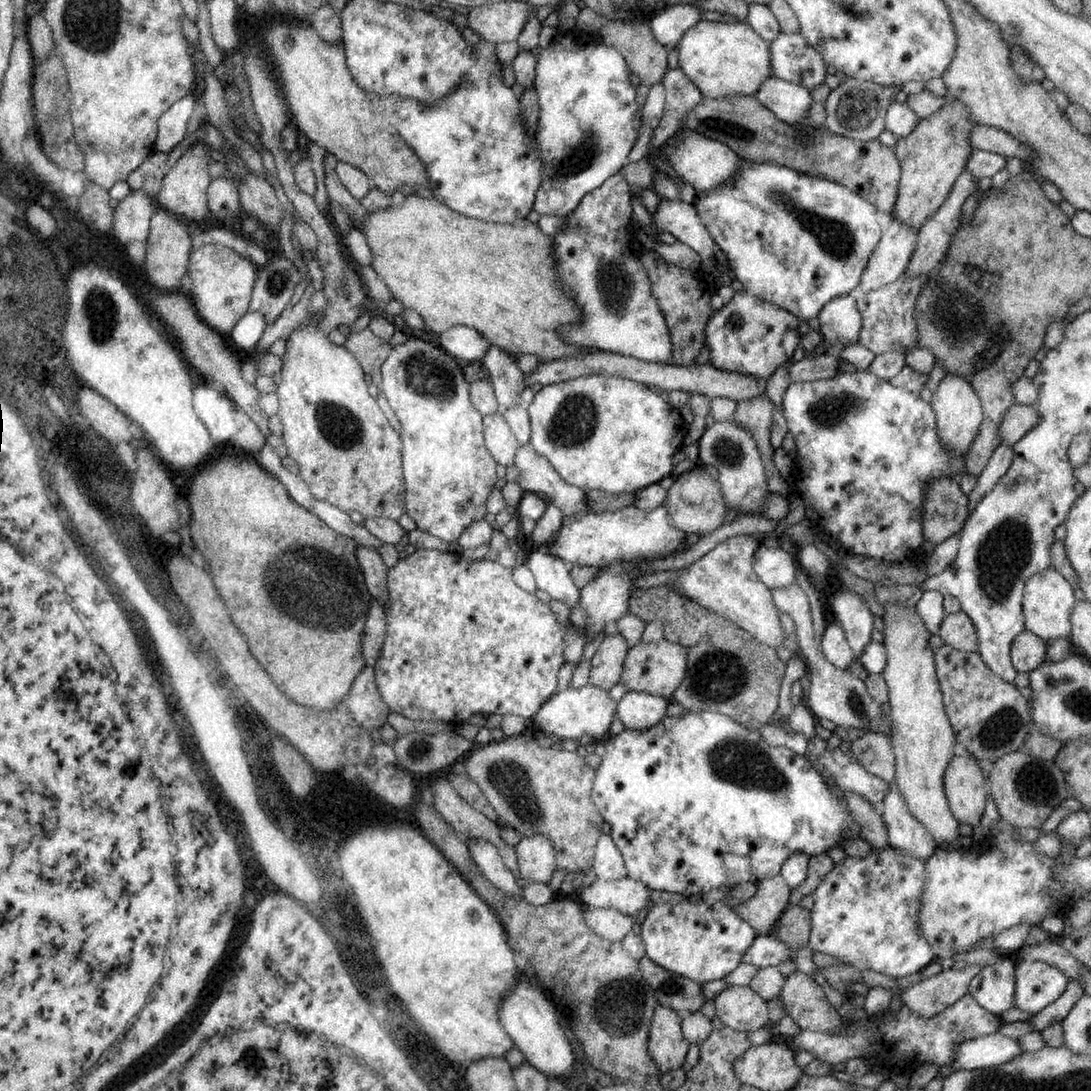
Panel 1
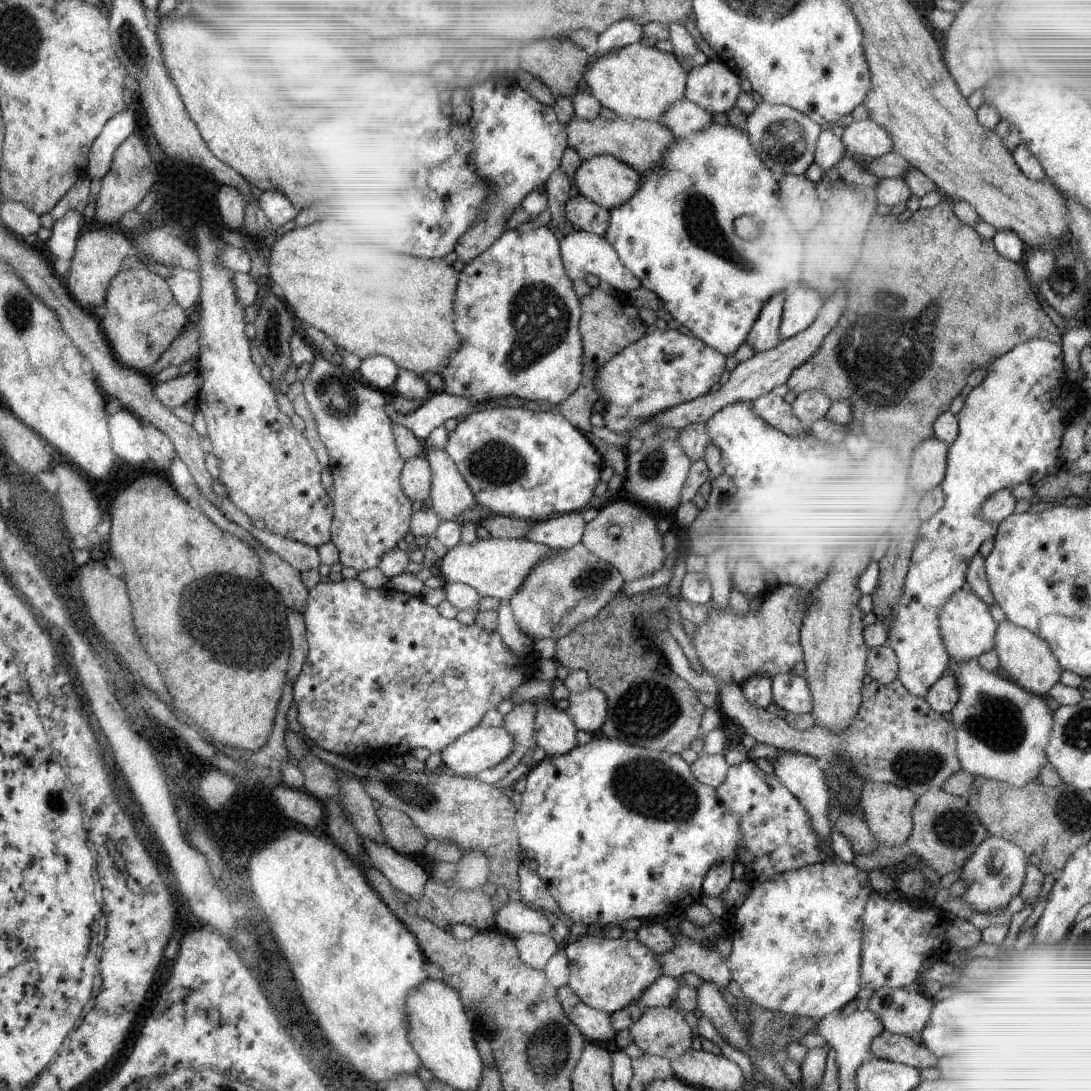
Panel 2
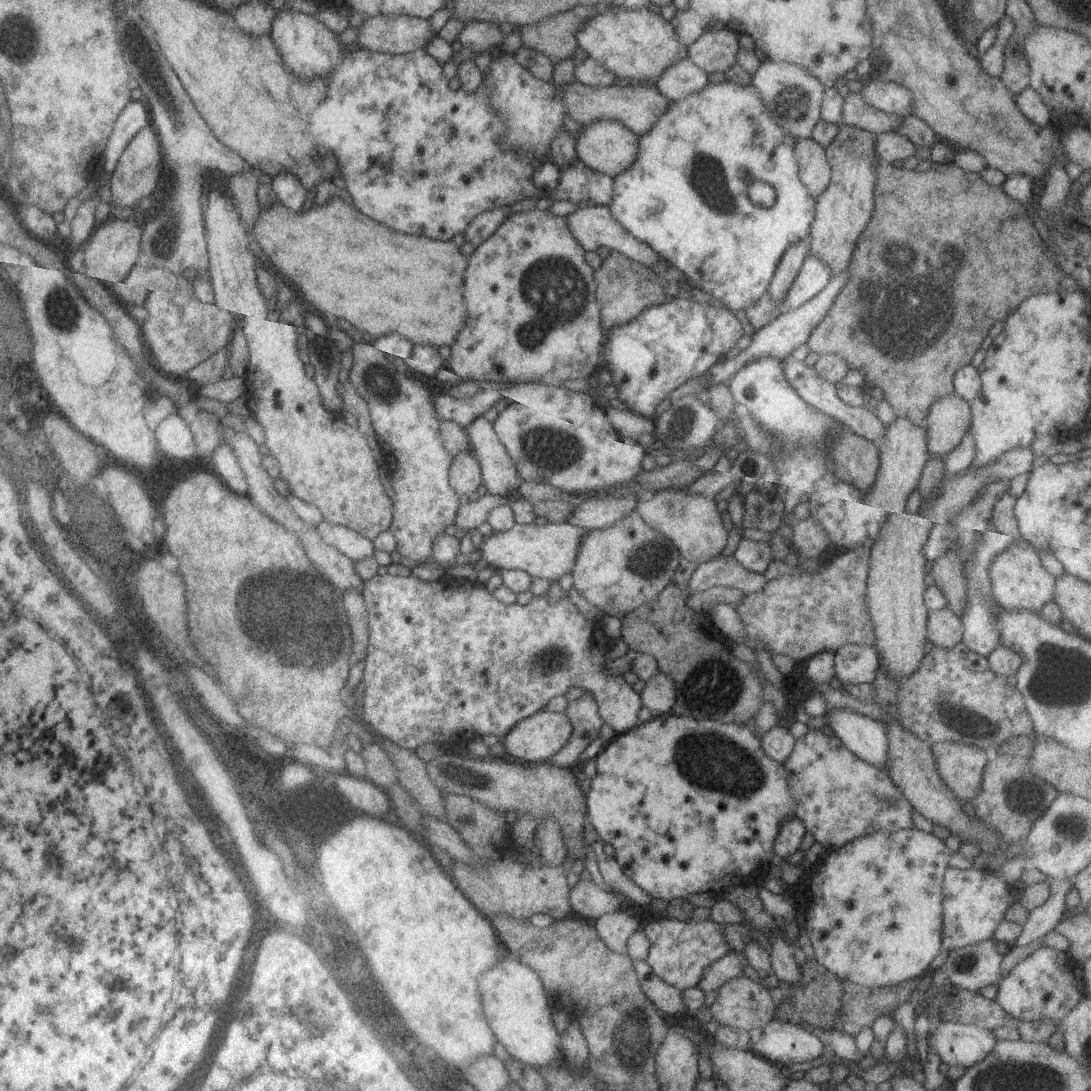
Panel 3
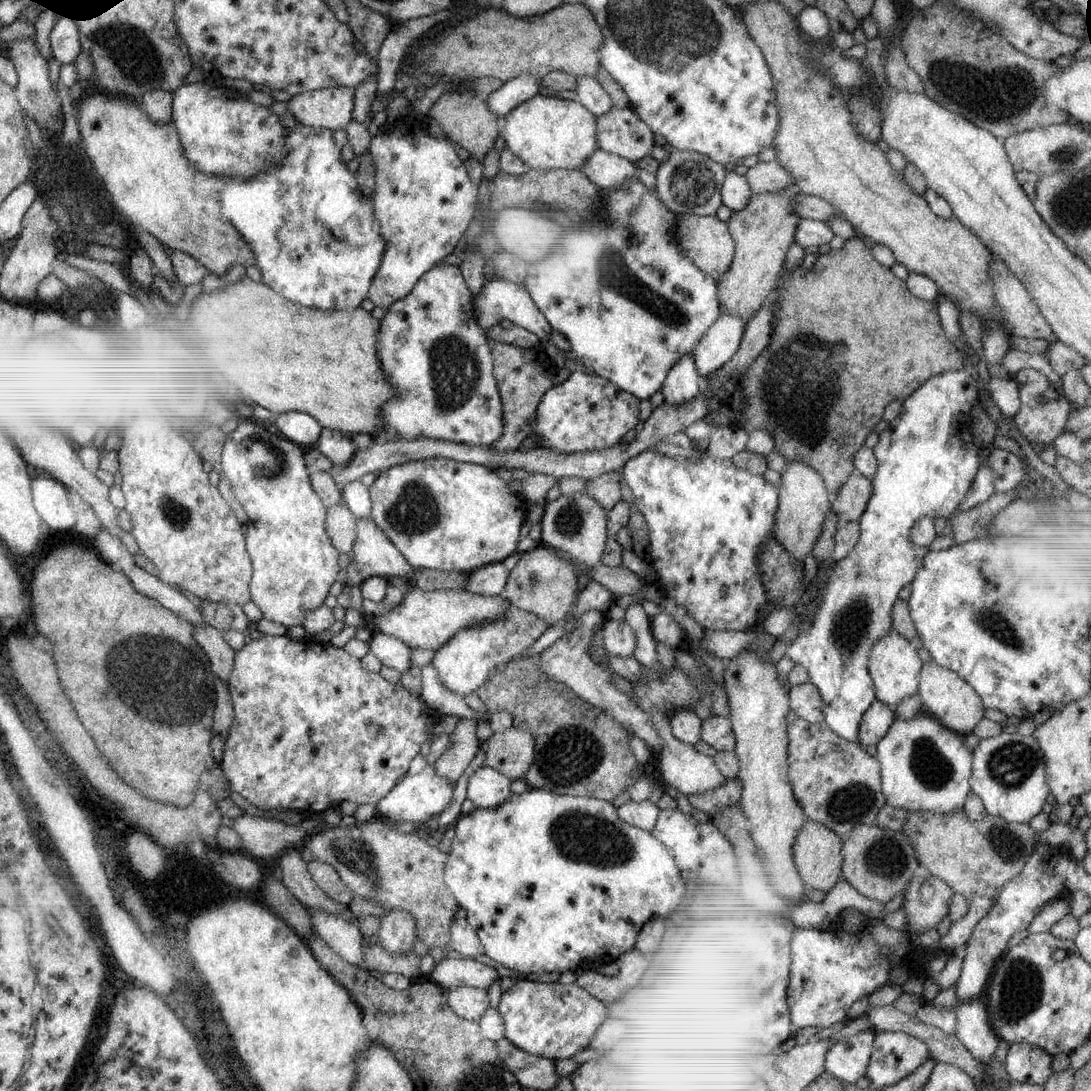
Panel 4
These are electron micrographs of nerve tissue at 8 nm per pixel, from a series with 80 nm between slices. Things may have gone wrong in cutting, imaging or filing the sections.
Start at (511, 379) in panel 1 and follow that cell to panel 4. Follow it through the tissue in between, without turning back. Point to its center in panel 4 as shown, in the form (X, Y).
(340, 448)

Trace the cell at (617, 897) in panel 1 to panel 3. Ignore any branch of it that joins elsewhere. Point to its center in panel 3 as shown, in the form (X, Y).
(589, 902)

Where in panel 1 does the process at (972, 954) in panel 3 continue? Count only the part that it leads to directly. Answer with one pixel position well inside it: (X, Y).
(994, 988)

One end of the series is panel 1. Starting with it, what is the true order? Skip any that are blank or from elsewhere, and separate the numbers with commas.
1, 4, 2, 3

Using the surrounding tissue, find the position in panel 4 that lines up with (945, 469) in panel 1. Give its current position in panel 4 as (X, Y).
(788, 541)

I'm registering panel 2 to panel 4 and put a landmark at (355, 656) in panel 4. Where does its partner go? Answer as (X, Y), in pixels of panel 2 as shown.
(431, 604)

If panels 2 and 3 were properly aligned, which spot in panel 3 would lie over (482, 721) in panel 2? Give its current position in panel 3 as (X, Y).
(547, 707)

